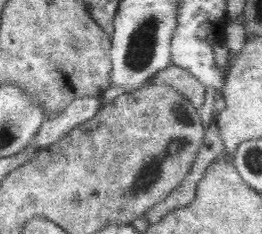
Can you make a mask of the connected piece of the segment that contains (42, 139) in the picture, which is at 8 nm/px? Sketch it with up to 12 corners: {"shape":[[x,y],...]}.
{"shape":[[100,96],[75,98],[42,123],[30,147],[57,143],[96,116]]}

